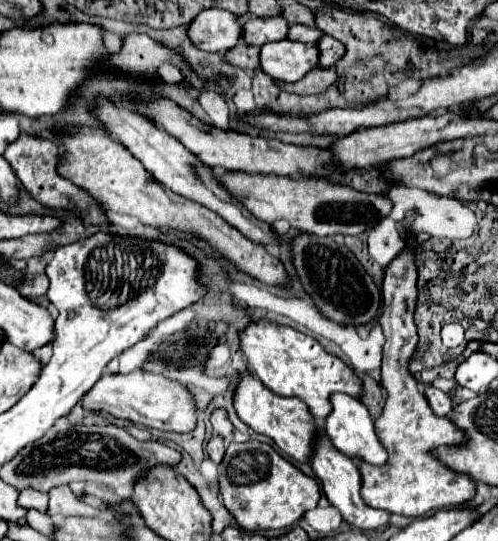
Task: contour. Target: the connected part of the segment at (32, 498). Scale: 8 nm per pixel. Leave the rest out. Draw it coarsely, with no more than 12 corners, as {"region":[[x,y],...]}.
{"region":[[25,489],[17,505],[47,513],[47,493]]}

